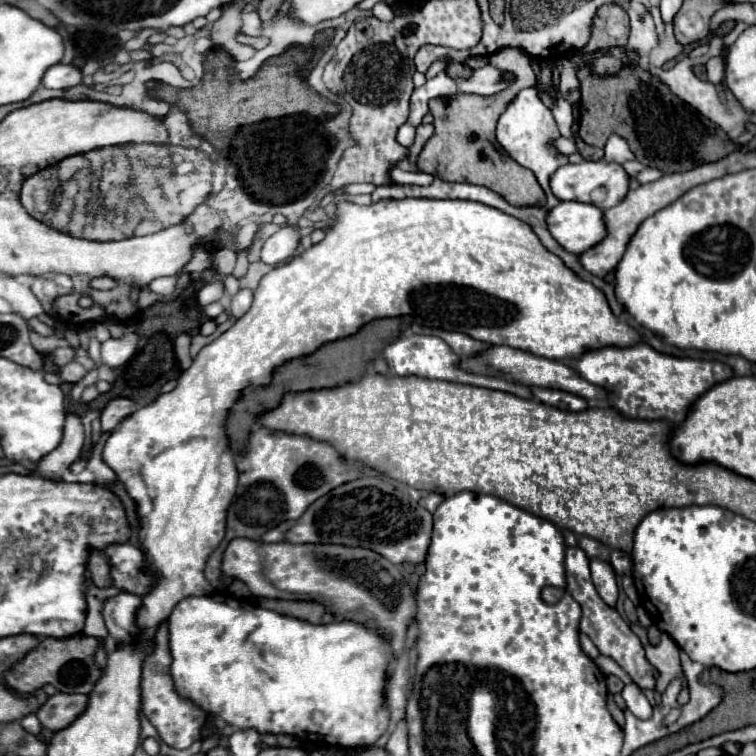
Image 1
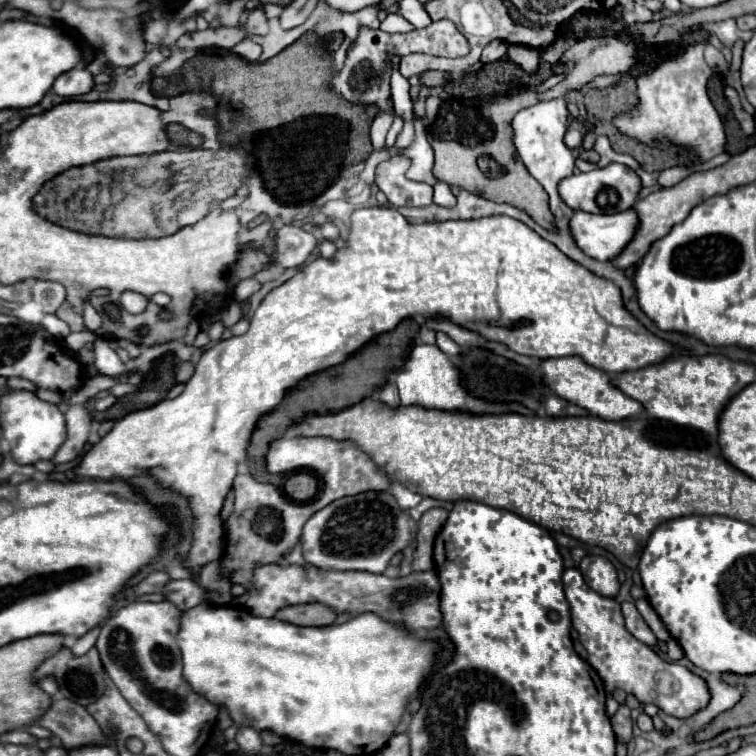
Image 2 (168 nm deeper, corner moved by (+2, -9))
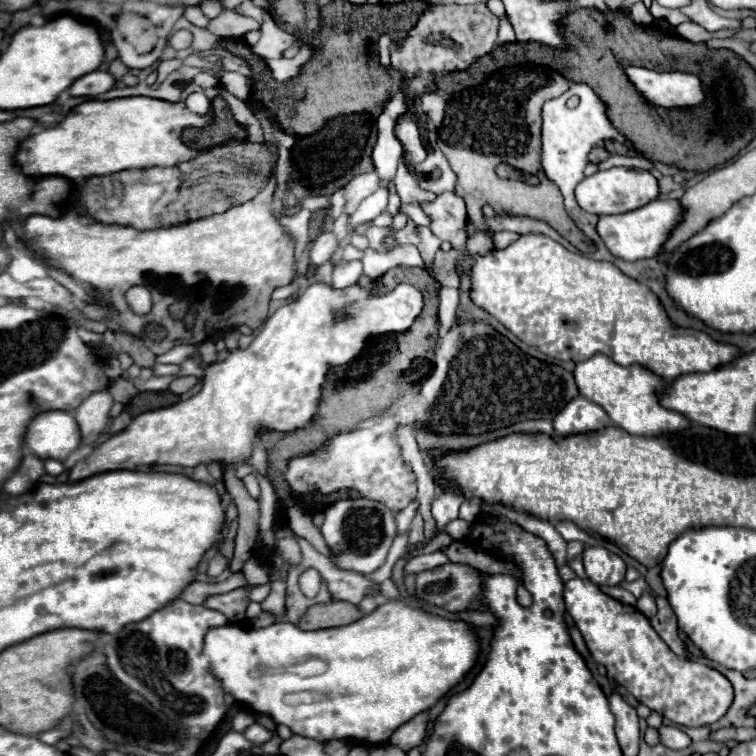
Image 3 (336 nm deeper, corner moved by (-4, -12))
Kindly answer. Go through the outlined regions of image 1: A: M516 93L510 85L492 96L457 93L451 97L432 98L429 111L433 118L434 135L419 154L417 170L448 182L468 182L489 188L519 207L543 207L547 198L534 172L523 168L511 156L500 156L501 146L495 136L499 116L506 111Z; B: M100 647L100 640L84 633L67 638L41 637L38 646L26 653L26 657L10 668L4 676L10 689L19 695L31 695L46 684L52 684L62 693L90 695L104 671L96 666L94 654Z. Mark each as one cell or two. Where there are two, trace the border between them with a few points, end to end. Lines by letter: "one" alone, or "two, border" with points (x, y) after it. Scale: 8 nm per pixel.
A: one
B: one

